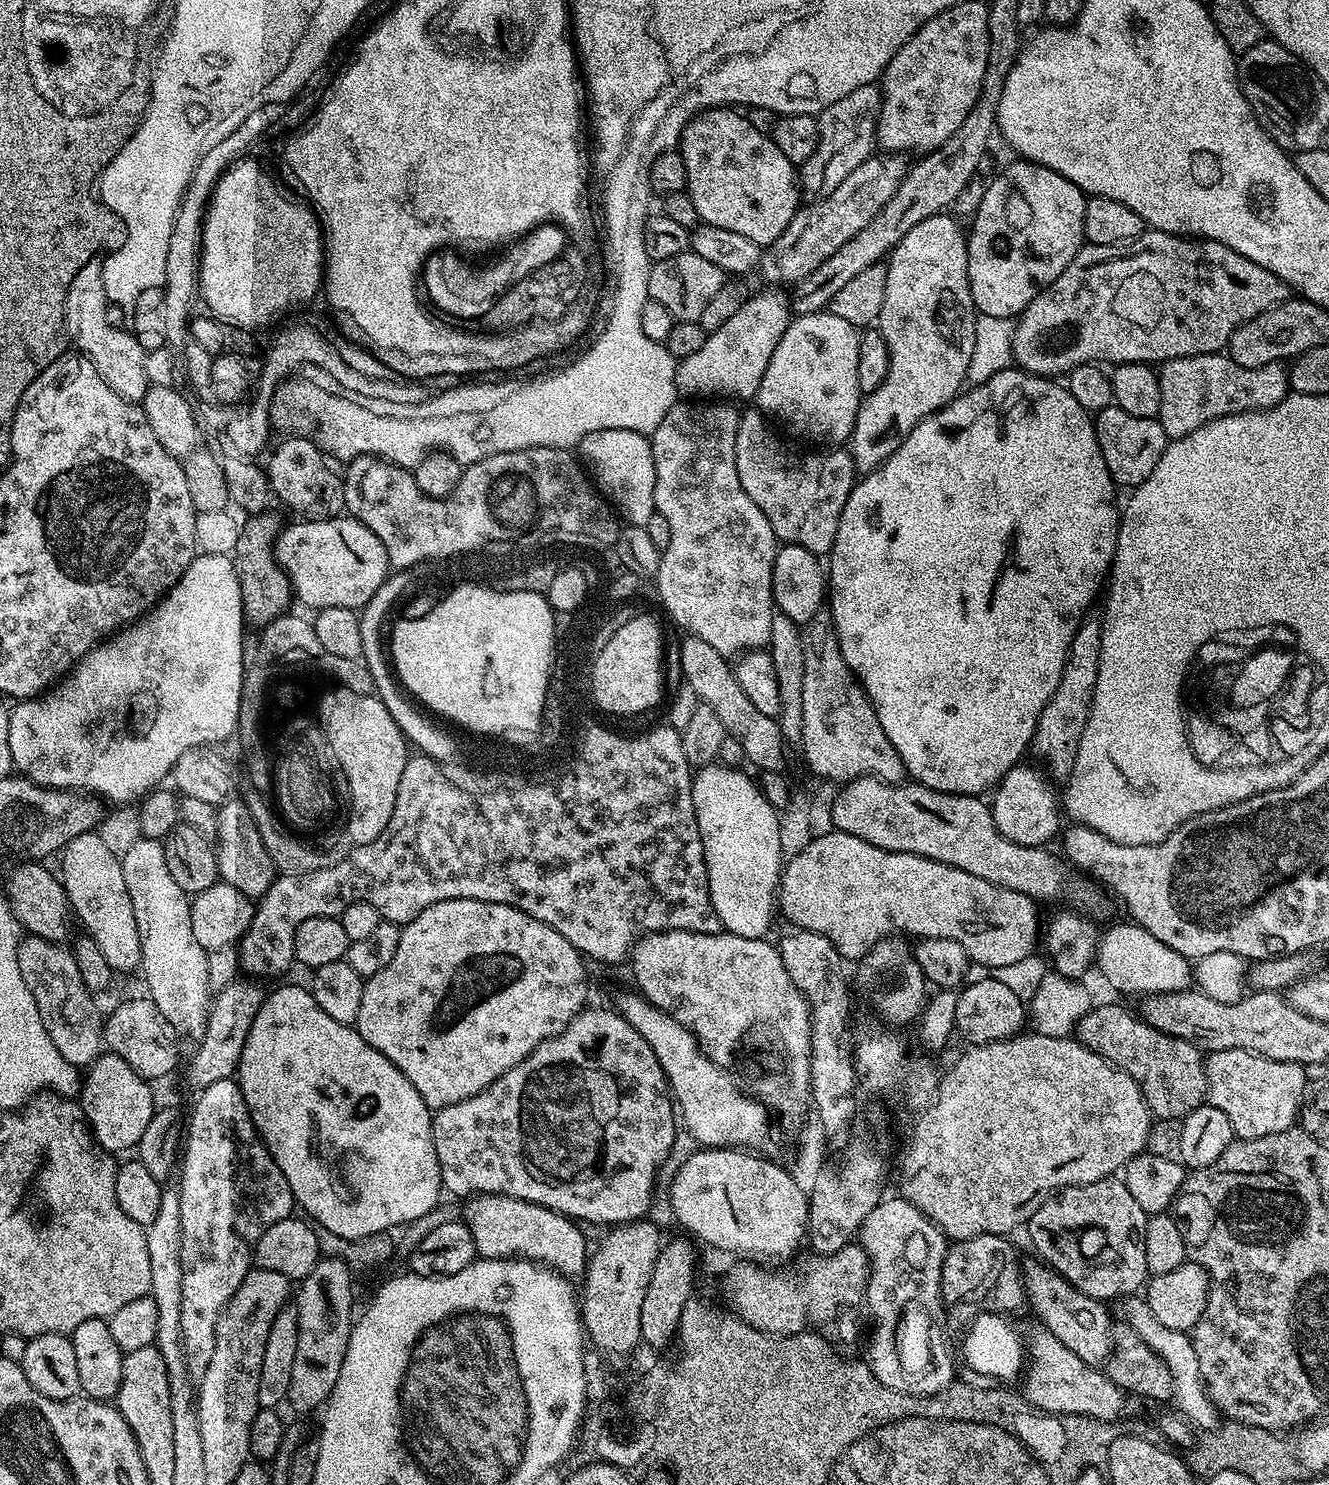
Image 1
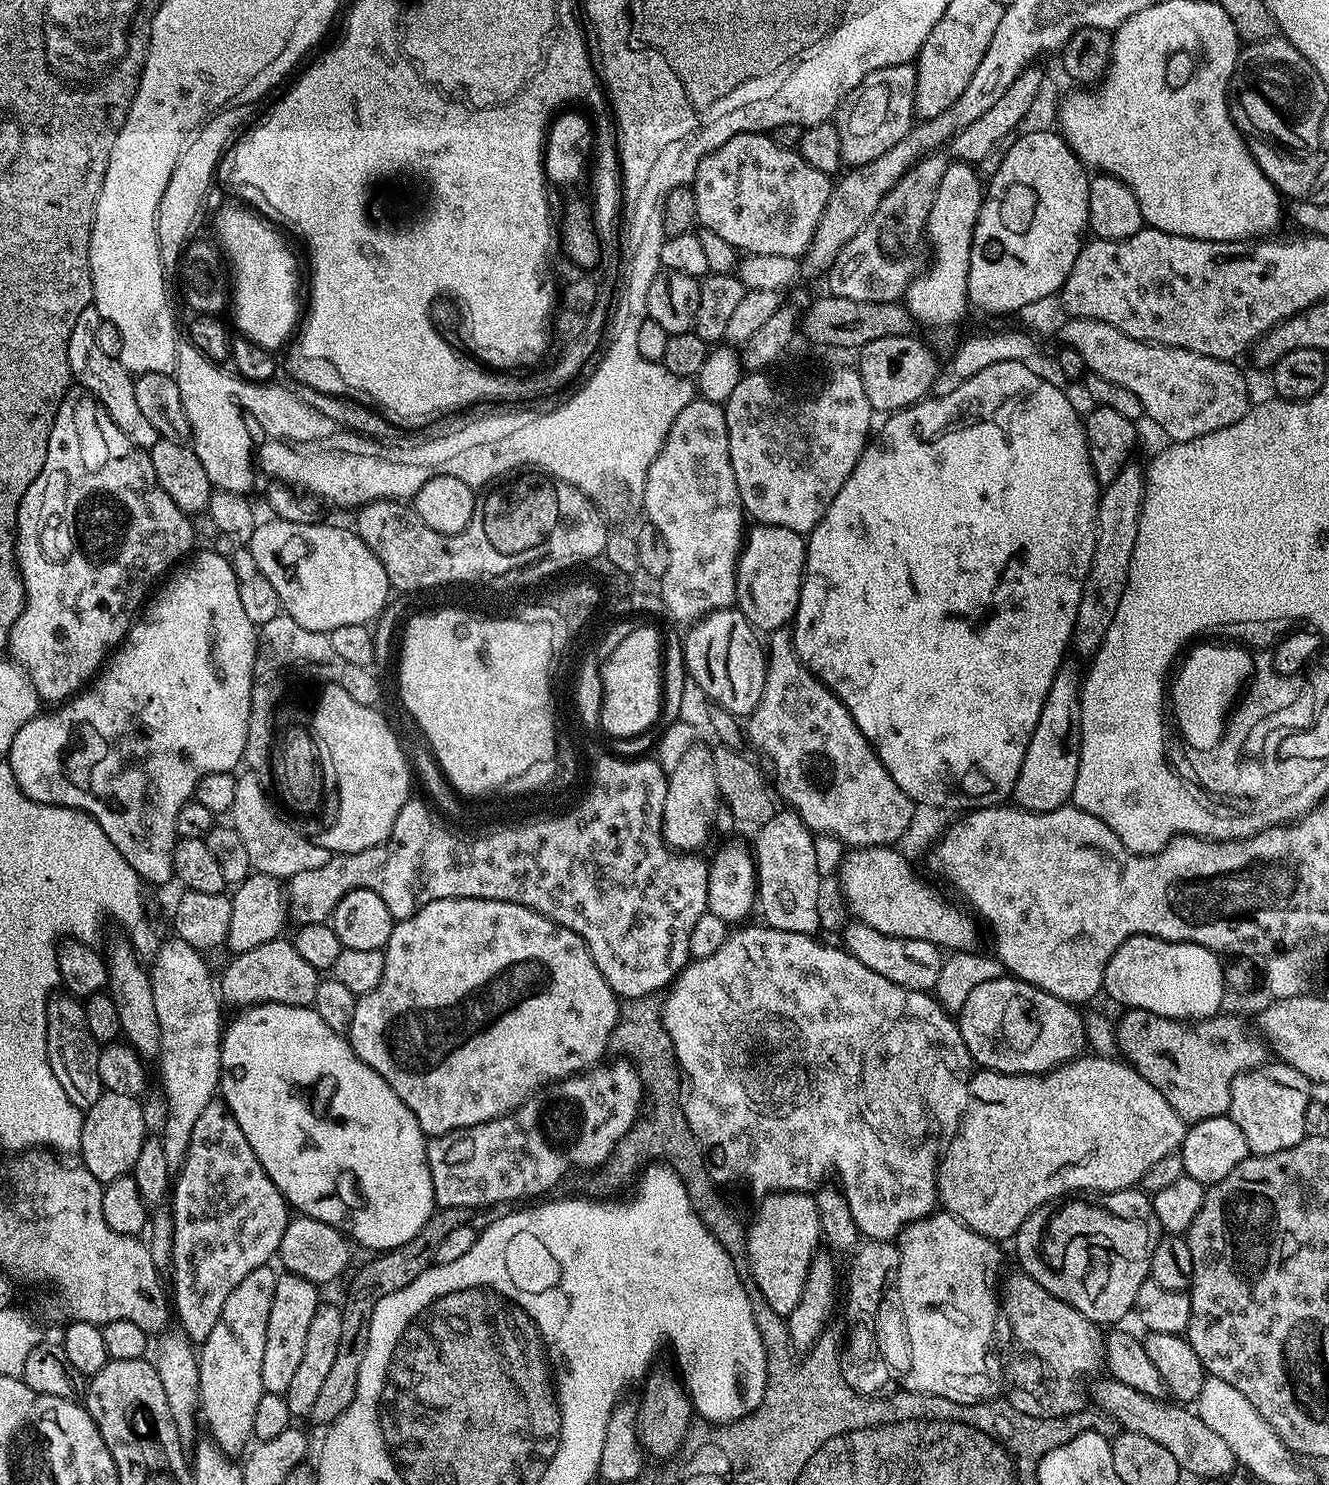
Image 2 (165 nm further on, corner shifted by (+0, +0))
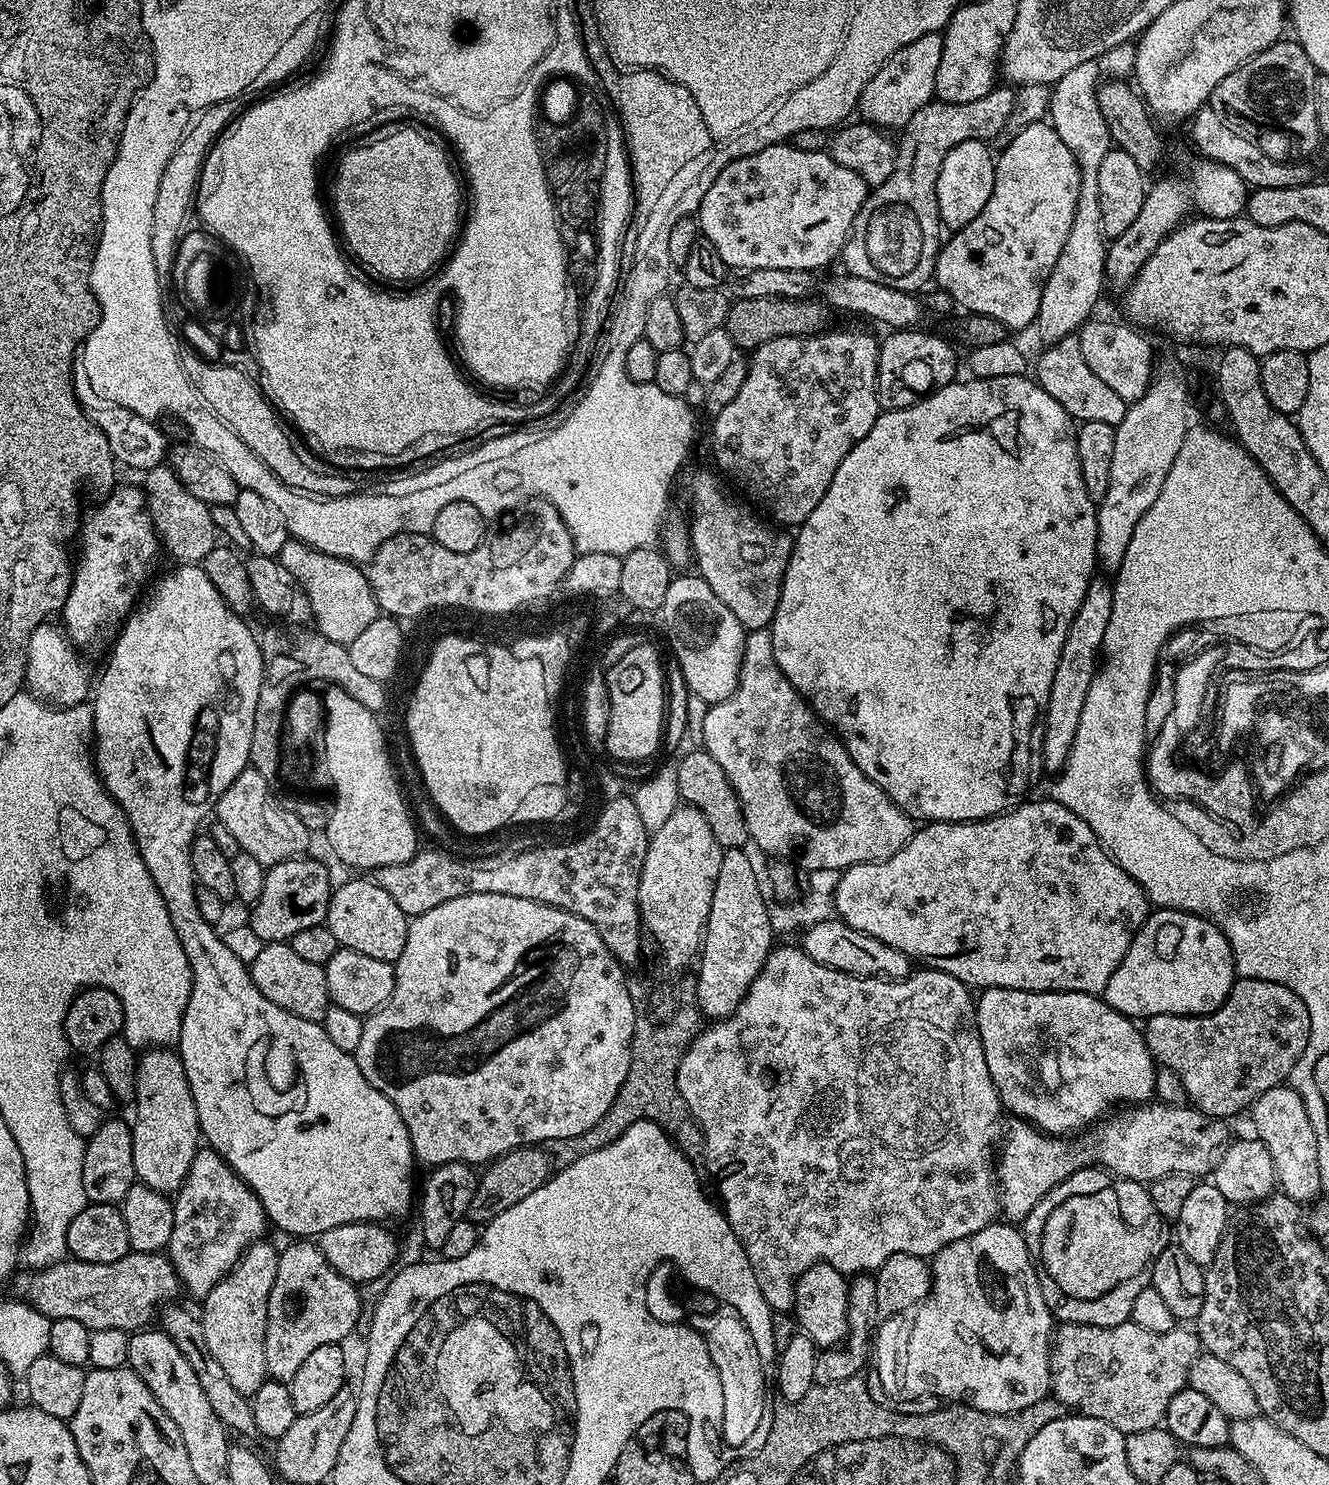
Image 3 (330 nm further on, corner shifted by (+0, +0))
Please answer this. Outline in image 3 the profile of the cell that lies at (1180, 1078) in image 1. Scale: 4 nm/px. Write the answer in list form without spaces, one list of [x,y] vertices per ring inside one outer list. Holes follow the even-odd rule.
[[[1240,978],[1218,1010],[1205,1016],[1150,1016],[1143,1021],[1142,1031],[1153,1061],[1161,1068],[1174,1070],[1181,1079],[1187,1103],[1207,1116],[1229,1118],[1238,1115],[1243,1108],[1244,1111],[1251,1109],[1253,1102],[1266,1094],[1266,1090],[1281,1087],[1287,1081],[1296,1061],[1306,1050],[1310,1038],[1310,1014],[1294,990],[1278,982]]]

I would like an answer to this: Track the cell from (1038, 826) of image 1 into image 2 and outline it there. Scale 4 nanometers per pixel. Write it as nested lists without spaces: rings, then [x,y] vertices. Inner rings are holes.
[[[1072,658],[1065,659],[1054,674],[1054,682],[1050,682],[1050,690],[1046,694],[1046,702],[1042,706],[1042,714],[1038,718],[1038,726],[1034,726],[1030,746],[1026,746],[1026,758],[1022,758],[1022,770],[1018,770],[1018,782],[1011,795],[1015,807],[1025,808],[1031,812],[1049,812],[1065,807],[1071,801],[1074,778],[1078,778],[1078,758],[1080,757],[1081,687],[1082,672],[1076,669]]]

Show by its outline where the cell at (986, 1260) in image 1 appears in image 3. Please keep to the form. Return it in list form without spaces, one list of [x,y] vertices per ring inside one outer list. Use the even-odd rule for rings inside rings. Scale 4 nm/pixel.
[[[1131,1322],[1109,1328],[1061,1323],[1052,1341],[1051,1395],[1081,1416],[1106,1414],[1108,1424],[1125,1434],[1157,1427],[1167,1417],[1170,1398],[1189,1383],[1192,1363],[1202,1352],[1195,1331],[1184,1328],[1154,1334]]]

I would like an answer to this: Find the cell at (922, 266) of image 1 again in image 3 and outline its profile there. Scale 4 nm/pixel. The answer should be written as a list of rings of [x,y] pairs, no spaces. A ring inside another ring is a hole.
[[[967,140],[958,142],[950,154],[942,162],[942,170],[938,170],[938,210],[940,223],[945,229],[959,230],[965,228],[990,202],[990,194],[994,194],[994,174],[996,173],[996,156],[988,149],[983,140]]]

